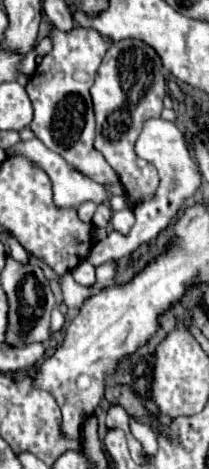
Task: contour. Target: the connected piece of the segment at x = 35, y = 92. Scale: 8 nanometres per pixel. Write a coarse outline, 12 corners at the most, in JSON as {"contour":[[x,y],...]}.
{"contour":[[50,29],[26,85],[30,129],[96,183],[118,173],[94,149],[88,79],[108,51],[92,29]]}

